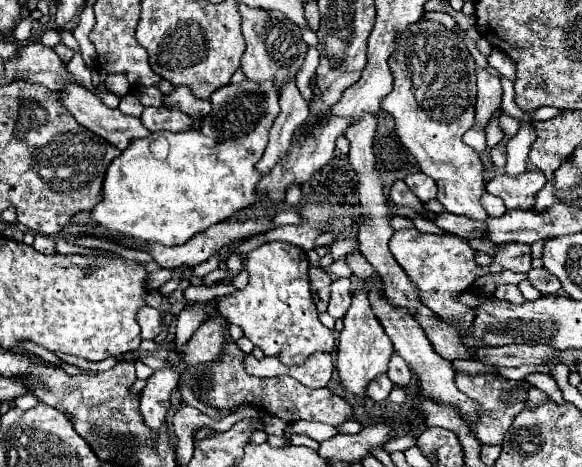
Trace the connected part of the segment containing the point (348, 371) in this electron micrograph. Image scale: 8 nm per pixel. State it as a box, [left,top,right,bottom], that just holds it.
[336,285,392,399]

